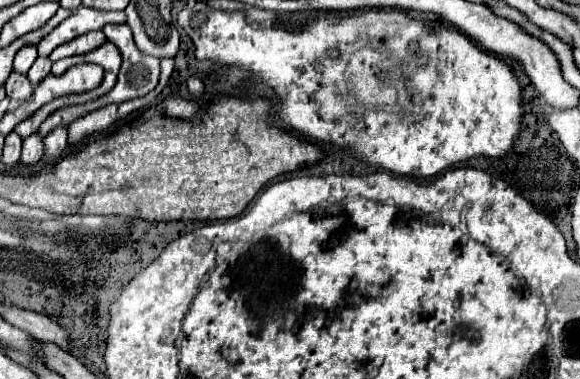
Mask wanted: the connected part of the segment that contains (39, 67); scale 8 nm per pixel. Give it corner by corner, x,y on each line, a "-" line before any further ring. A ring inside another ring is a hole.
37,57
35,63
33,63
33,67
29,69
27,77
29,77
29,81
33,85
37,85
45,75
49,75
49,71
51,71
51,59
49,57

